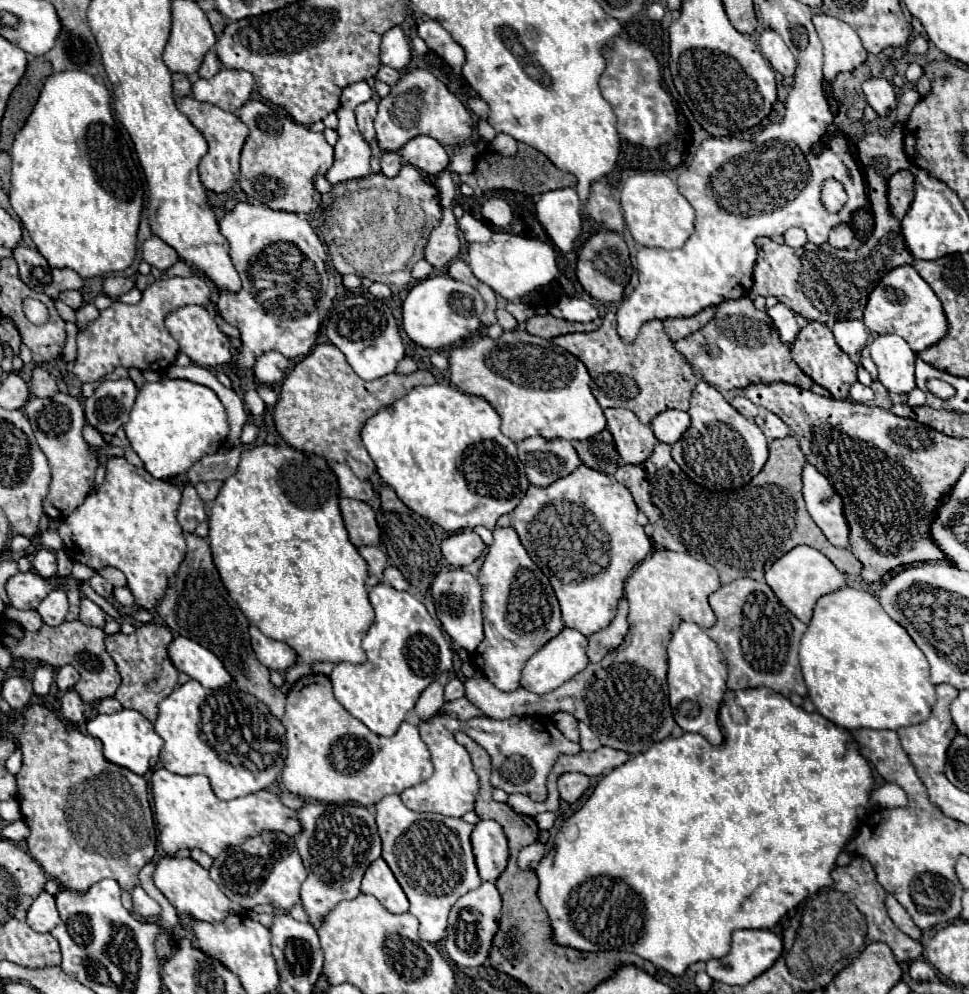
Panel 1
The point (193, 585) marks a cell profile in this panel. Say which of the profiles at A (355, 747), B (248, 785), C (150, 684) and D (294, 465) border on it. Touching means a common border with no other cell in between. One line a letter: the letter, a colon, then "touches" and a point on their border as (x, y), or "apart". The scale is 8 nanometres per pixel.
A: touches (284, 706)
B: touches (258, 699)
C: touches (168, 627)
D: touches (224, 584)

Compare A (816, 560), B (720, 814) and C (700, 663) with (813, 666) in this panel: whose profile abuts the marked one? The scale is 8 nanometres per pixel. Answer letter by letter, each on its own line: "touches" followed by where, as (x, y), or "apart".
A: touches (820, 597)
B: touches (832, 721)
C: apart

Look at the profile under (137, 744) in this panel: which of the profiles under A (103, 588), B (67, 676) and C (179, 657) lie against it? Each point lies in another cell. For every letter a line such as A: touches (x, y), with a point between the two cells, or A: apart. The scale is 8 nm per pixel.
A: apart
B: apart
C: apart

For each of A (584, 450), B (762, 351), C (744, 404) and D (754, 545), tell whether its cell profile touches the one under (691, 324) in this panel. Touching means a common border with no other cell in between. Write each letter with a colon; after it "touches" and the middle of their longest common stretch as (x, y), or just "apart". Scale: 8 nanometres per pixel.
A: apart
B: touches (698, 329)
C: apart
D: apart

